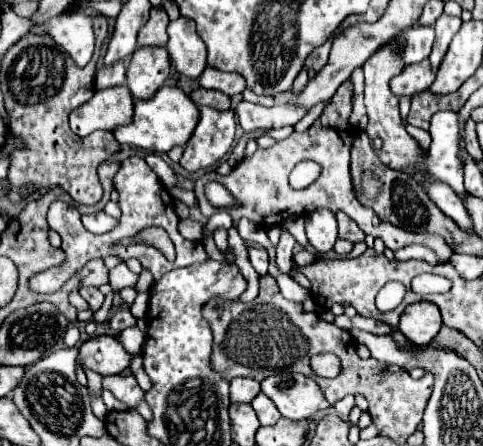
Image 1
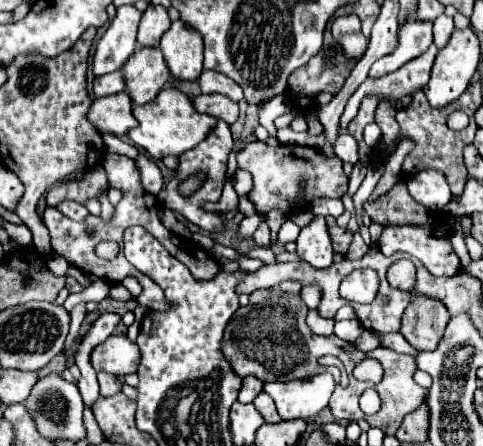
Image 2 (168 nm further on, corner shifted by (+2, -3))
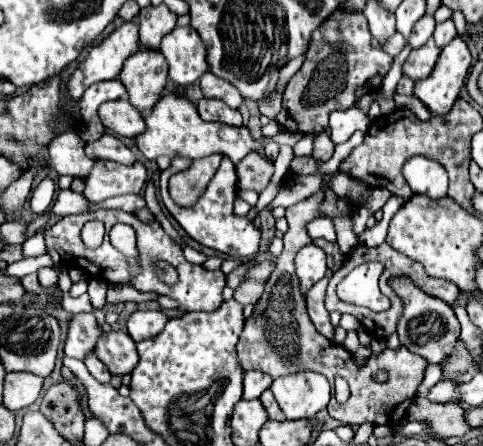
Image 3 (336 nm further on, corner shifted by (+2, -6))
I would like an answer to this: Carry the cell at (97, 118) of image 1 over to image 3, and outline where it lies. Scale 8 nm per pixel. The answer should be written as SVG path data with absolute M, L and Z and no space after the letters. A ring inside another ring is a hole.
M128 100L106 102L100 106L98 114L100 114L102 124L118 136L134 138L134 136L142 134L146 128L142 114Z

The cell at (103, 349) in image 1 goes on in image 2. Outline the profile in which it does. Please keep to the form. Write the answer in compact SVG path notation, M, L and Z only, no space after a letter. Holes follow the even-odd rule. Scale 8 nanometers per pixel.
M110 335L92 351L92 365L96 371L106 371L116 377L136 373L140 361L138 345L126 335Z

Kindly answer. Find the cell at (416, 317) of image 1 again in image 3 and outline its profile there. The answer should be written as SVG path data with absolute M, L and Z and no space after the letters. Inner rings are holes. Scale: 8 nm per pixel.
M392 276L390 286L396 288L396 294L404 302L404 314L398 322L400 344L406 346L410 352L426 358L428 362L440 364L452 352L452 348L460 336L460 322L458 322L456 314L452 312L452 306L422 292L408 276Z

